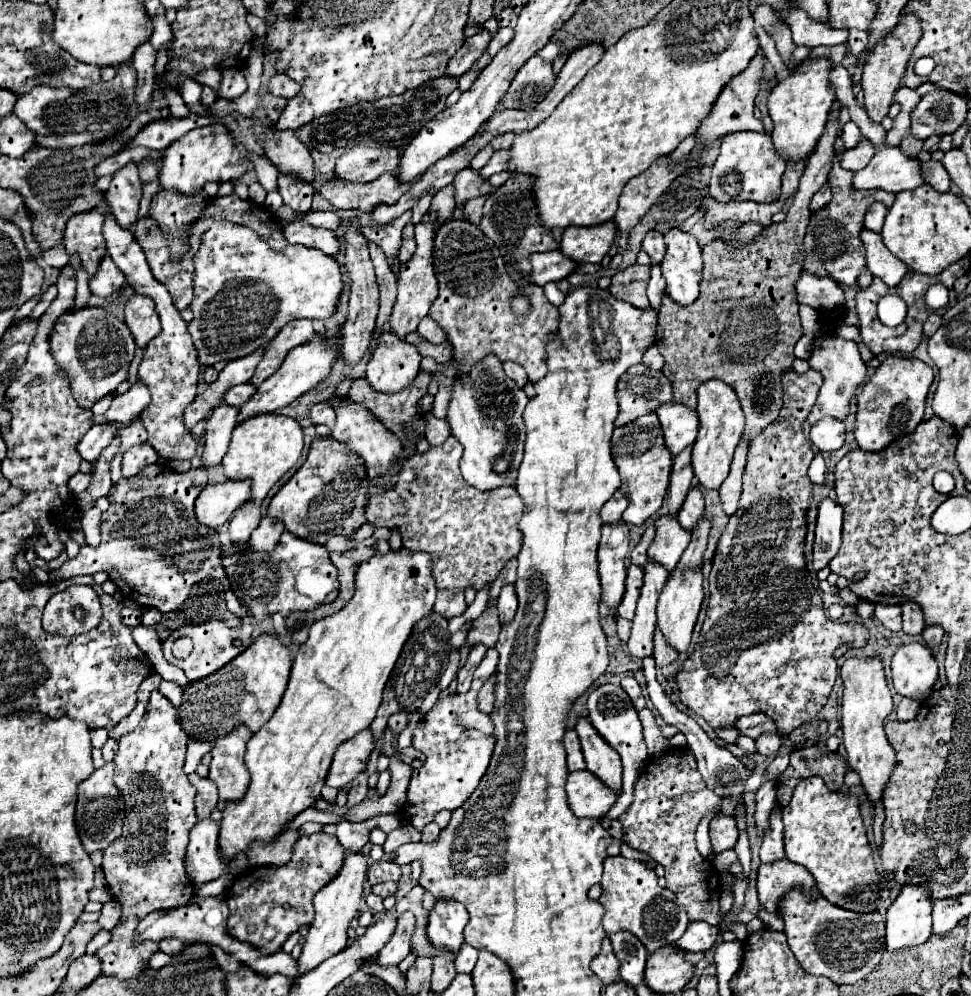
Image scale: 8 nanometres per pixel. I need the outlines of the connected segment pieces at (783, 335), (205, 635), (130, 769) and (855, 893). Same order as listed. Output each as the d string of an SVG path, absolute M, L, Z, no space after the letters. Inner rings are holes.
M834 102L836 108L830 110L826 130L822 138L818 140L818 146L814 154L808 158L806 170L800 178L796 196L790 204L790 210L786 214L786 220L780 224L768 226L764 232L760 232L750 244L736 246L734 250L728 250L722 242L710 242L702 248L702 284L700 284L700 296L690 306L680 306L678 302L670 300L666 294L662 298L662 306L658 312L658 332L656 332L656 346L660 354L666 358L664 364L664 376L674 386L674 402L680 402L688 408L696 406L696 390L704 380L718 378L734 388L740 406L746 416L746 426L742 432L742 438L750 444L754 436L760 434L772 420L776 420L780 408L782 408L782 388L780 388L780 372L784 368L792 366L794 360L794 344L802 336L800 316L798 316L798 300L796 300L796 280L802 274L800 260L802 248L800 240L804 238L806 226L808 226L808 204L812 200L812 194L818 192L818 188L826 182L826 176L836 160L834 142L840 132L840 102Z
M150 464L144 472L120 478L112 484L106 496L110 500L110 508L102 512L100 522L102 542L96 548L90 544L80 546L80 552L74 558L66 560L56 570L50 570L48 586L72 576L102 570L128 600L140 606L154 606L160 612L178 610L190 596L196 596L196 616L188 622L188 626L196 626L196 630L200 630L196 632L194 650L188 658L176 658L172 650L164 650L164 656L170 664L180 666L188 680L198 680L216 672L216 668L222 668L252 644L252 618L248 608L232 592L230 580L224 572L218 532L202 526L194 514L194 502L208 484L206 470L190 468L190 472L184 474L164 470L168 468ZM220 606L224 606L234 620L220 614ZM204 622L208 622L208 632L202 630ZM234 638L242 644L234 646Z
M158 690L152 692L148 708L144 718L140 720L138 728L134 732L128 732L120 738L118 742L118 752L114 758L114 784L122 794L124 806L126 806L126 816L122 820L122 836L116 838L102 854L102 870L106 874L106 882L110 888L110 894L114 900L122 906L122 918L120 922L110 930L112 938L106 946L102 946L96 956L102 962L102 974L106 976L116 976L118 980L128 980L128 978L138 978L146 970L146 960L154 952L158 952L158 942L154 940L144 940L136 942L136 928L142 918L146 918L150 912L156 912L160 908L180 908L190 902L194 896L194 886L190 884L184 868L184 854L188 846L188 832L192 826L198 822L196 820L196 810L194 810L194 798L196 798L196 788L188 782L188 776L184 774L184 754L186 754L186 744L188 738L184 736L184 730L180 728L176 720L176 708L172 702L162 696Z
M808 778L794 788L790 804L782 808L782 820L786 858L808 868L822 896L832 904L854 912L872 912L882 910L900 892L902 886L894 884L890 886L890 894L882 894L886 882L876 872L856 796L848 794L846 798L830 792L824 780Z

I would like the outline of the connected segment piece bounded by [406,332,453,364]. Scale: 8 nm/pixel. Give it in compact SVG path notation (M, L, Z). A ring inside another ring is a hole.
M416 332L410 334L406 340L418 348L418 352L422 354L422 357L432 357L440 364L448 362L453 358L452 346L447 340L439 345L430 344L430 342L424 340L422 336L418 336Z

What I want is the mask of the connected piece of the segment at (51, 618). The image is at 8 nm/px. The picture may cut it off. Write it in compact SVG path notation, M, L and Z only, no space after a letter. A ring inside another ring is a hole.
M68 586L62 592L56 592L48 604L46 604L42 616L42 628L48 634L58 634L58 636L76 636L88 632L90 628L96 628L102 620L102 606L98 600L98 594L90 586ZM82 606L86 610L86 620L77 620L74 617L74 608Z

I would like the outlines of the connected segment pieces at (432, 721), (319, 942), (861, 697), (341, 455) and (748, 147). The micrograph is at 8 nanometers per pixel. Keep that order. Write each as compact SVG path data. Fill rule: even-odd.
M492 648L484 654L482 662L478 664L472 680L472 688L466 694L446 696L444 700L436 702L434 708L424 716L424 728L414 730L412 746L424 754L424 764L414 770L410 786L408 786L408 800L402 808L402 814L408 822L422 830L428 822L434 820L434 814L440 810L456 810L468 796L476 790L480 778L484 776L490 756L494 752L494 724L490 714L478 710L478 692L484 682L492 676L492 666L498 666L498 652Z
M346 850L344 852L344 864L342 864L340 872L324 888L320 888L320 892L314 896L316 918L310 924L310 932L304 940L304 948L302 948L302 954L298 958L300 974L316 968L320 962L324 962L326 958L330 958L336 952L346 948L346 942L348 942L346 930L348 930L350 922L360 914L362 888L364 888L366 872L368 872L368 858L362 852Z
M848 658L840 666L843 681L842 696L842 732L843 744L848 754L848 766L858 772L860 784L870 800L876 806L882 798L884 786L896 768L896 752L890 746L884 720L892 712L892 696L886 684L880 658Z
M316 438L310 446L306 462L294 472L294 476L272 496L268 516L284 522L284 530L292 532L308 542L324 544L328 538L352 534L364 520L364 464L336 444L334 438Z
M732 132L722 138L718 160L712 168L708 192L718 202L728 200L752 200L772 202L780 194L780 182L784 174L784 160L772 152L772 138L766 132Z

